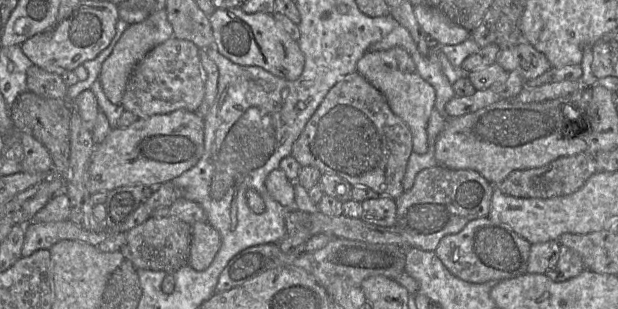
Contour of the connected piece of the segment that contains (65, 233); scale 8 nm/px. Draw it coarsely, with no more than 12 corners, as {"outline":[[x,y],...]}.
{"outline":[[69,220],[29,222],[22,257],[62,240],[97,247],[111,234],[90,232]]}

